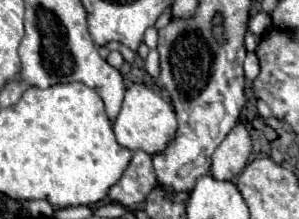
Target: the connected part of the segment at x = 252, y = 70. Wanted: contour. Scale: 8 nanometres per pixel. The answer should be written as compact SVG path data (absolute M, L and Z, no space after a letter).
M248 52L246 54L246 60L244 60L244 74L248 80L254 80L260 72L260 66L258 66L258 58L254 52Z

